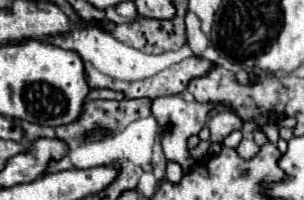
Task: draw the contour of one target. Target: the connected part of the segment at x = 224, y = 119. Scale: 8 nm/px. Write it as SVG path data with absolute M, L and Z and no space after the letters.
M220 111L220 113L216 113L212 119L210 119L210 123L208 123L208 127L210 127L210 133L212 133L212 141L222 141L226 135L230 135L232 131L238 131L238 129L242 129L242 125L244 125L244 121L234 113L234 111Z

